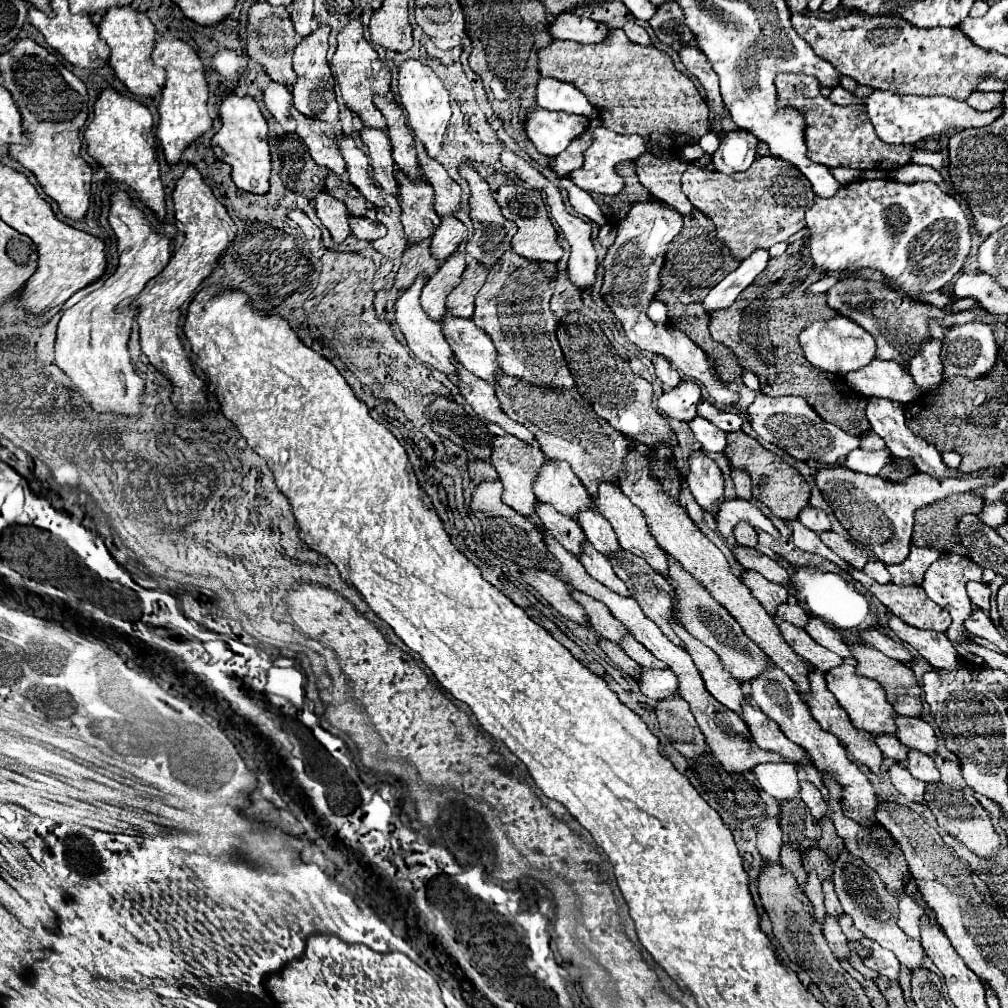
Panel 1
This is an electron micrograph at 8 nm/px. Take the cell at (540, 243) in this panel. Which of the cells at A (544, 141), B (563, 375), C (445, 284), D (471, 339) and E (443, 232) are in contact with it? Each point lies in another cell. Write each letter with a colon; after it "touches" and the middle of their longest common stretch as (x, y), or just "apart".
A: apart
B: touches (521, 256)
C: apart
D: apart
E: apart

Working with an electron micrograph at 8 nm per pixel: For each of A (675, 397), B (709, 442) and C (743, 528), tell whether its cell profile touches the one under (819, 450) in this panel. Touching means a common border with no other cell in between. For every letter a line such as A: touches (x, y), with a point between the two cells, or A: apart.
A: apart
B: apart
C: apart

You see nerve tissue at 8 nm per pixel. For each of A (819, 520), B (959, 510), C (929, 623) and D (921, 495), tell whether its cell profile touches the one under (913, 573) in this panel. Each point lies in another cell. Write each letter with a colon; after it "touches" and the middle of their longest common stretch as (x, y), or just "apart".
A: apart
B: touches (928, 547)
C: touches (904, 585)
D: touches (903, 560)

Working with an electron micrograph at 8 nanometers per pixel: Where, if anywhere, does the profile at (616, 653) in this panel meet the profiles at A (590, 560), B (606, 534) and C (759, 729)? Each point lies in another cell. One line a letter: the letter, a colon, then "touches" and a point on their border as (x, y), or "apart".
A: apart
B: apart
C: apart

